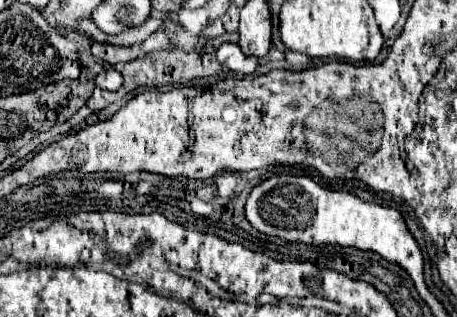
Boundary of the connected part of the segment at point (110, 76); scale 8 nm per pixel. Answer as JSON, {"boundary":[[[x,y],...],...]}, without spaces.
{"boundary":[[[108,68],[96,76],[96,86],[102,90],[108,90],[108,92],[116,92],[122,86],[122,76],[116,74],[116,70]]]}

